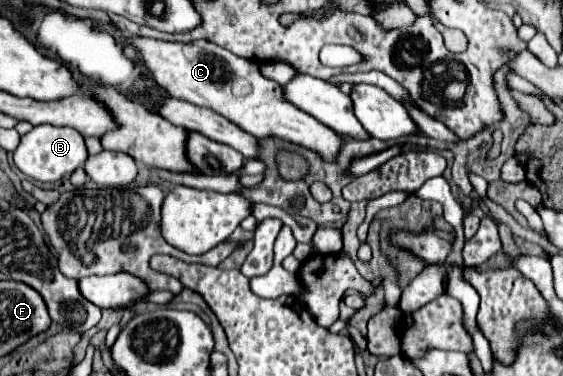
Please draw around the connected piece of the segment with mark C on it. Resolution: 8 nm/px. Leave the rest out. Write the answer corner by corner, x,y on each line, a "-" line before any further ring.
126,35
126,43
138,51
148,75
176,99
214,109
216,113
256,137
274,135
298,143
306,149
314,149
326,161
334,161
336,153
342,147
342,139
330,127
320,125
320,121
316,121
312,115
300,111
298,107
292,107
292,103
282,97
282,87
262,77
258,63
254,61
238,57
228,49
202,39
192,43
176,43

